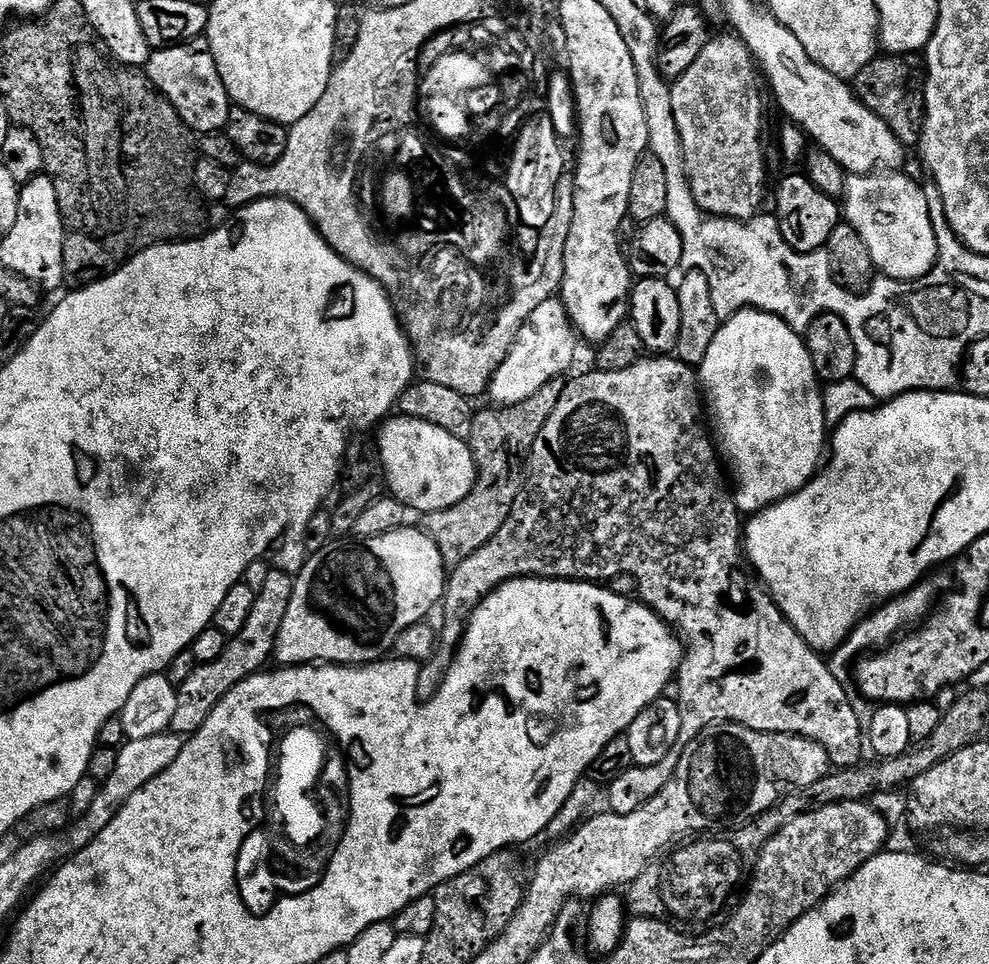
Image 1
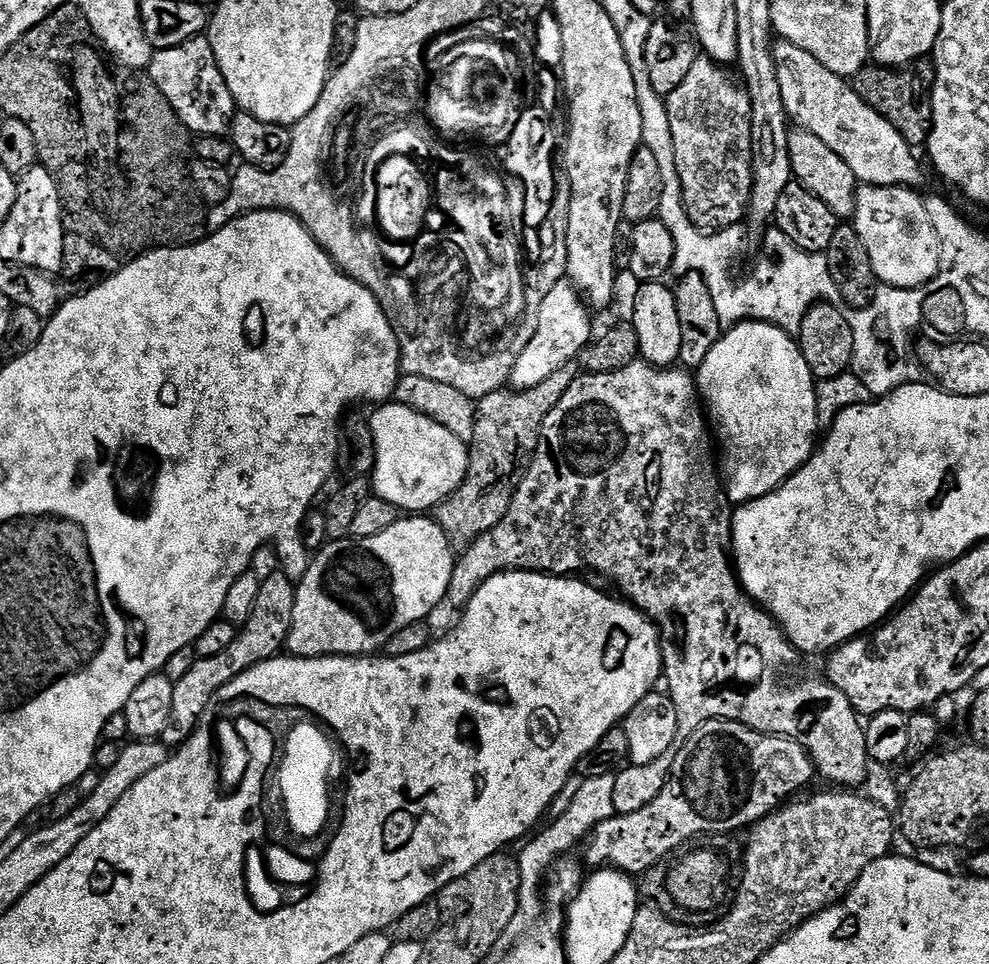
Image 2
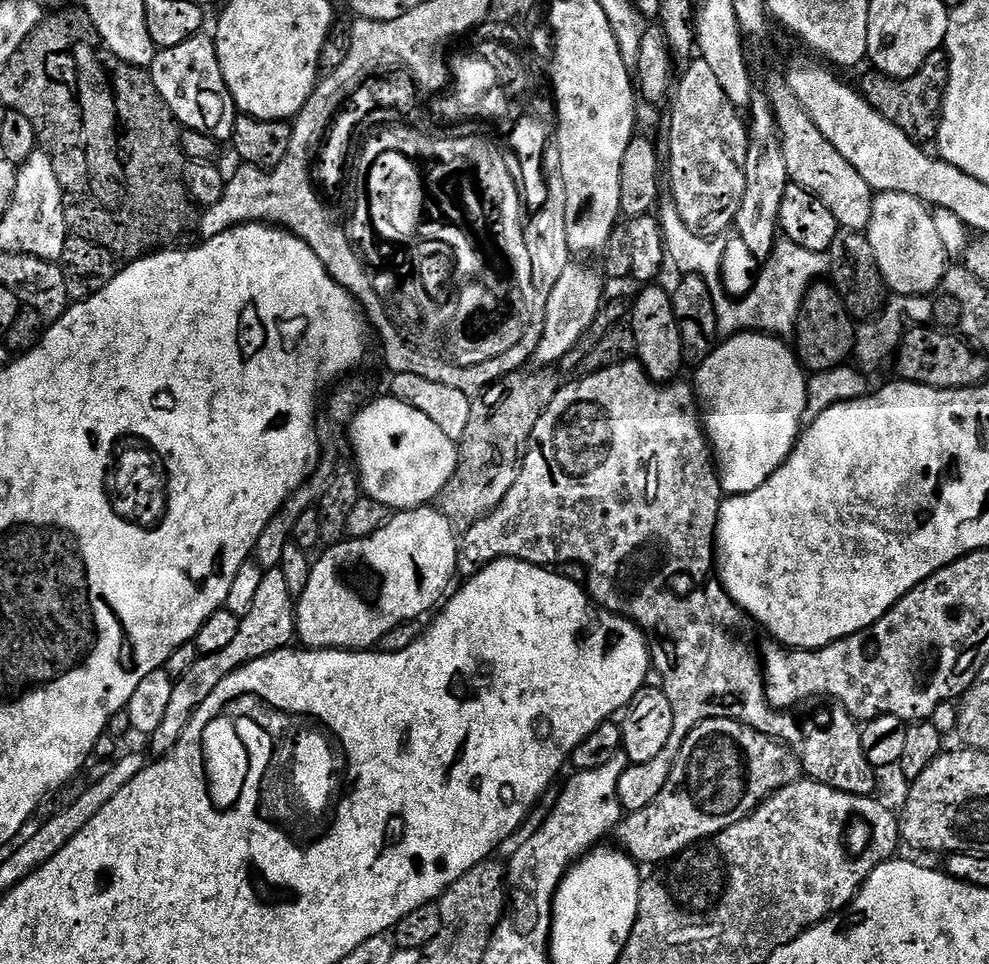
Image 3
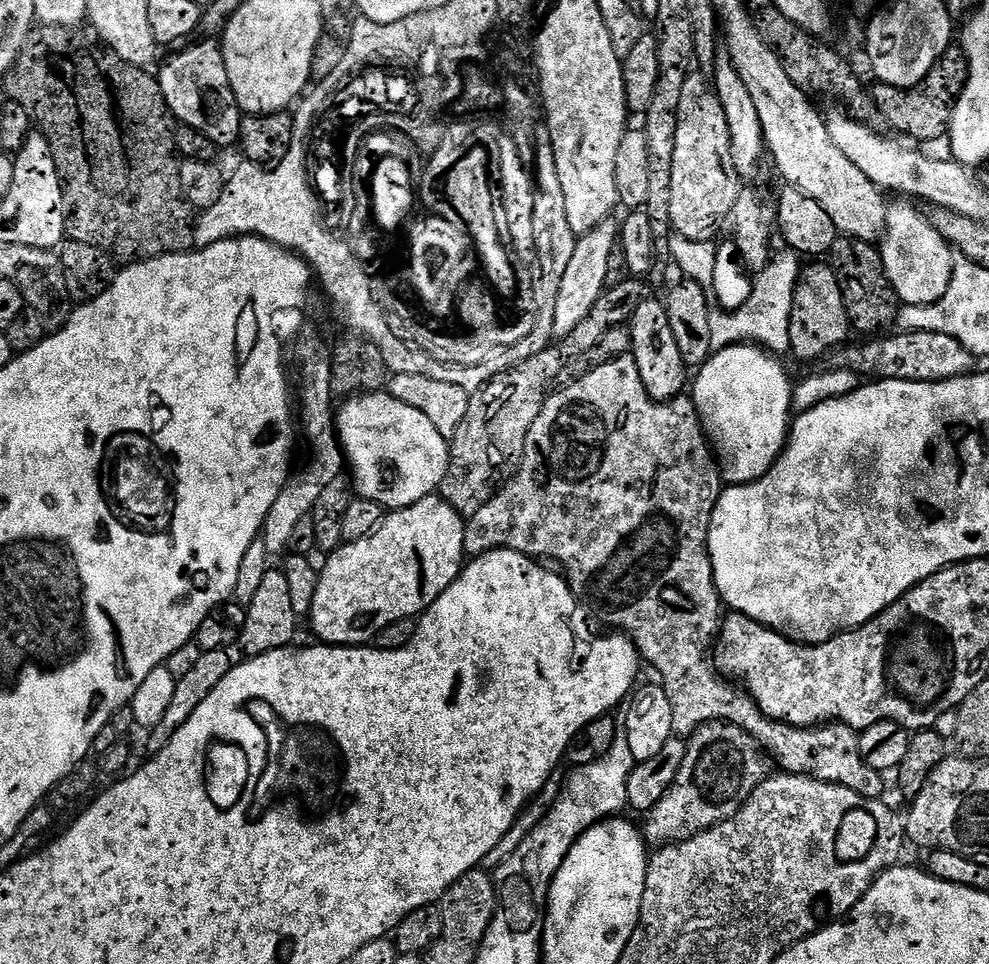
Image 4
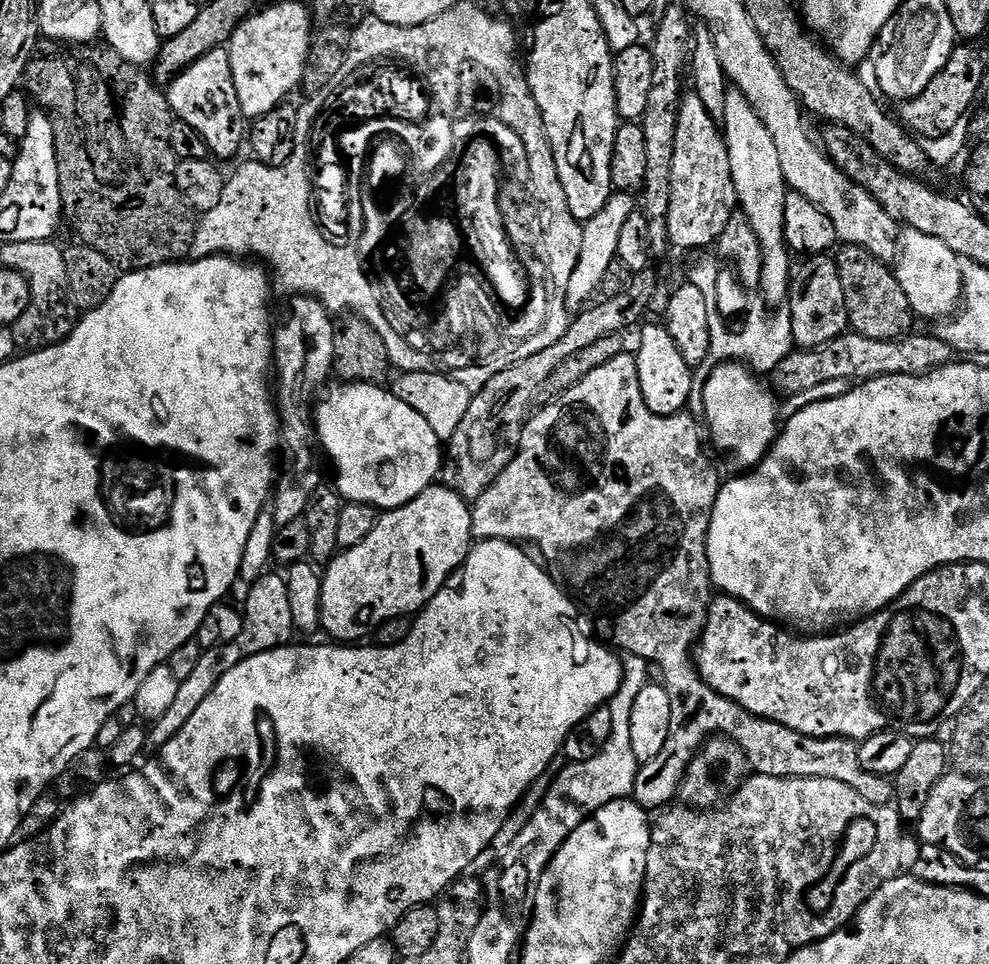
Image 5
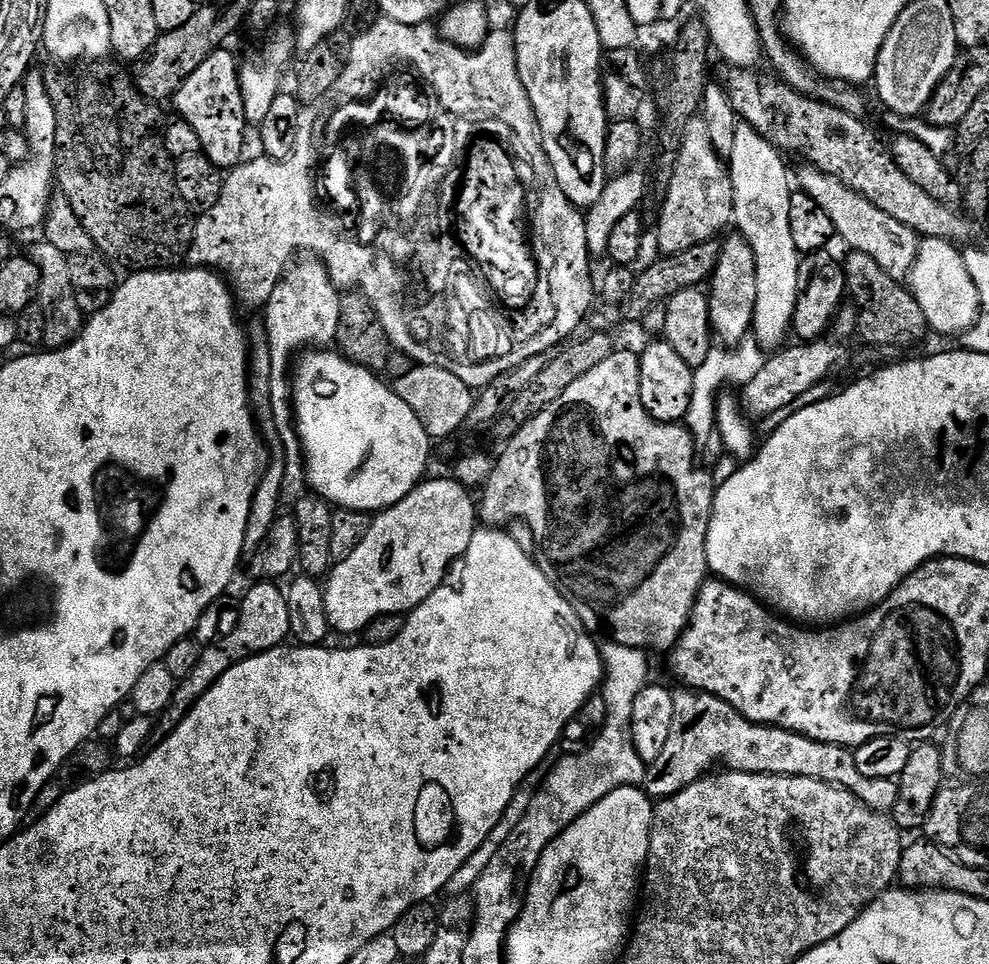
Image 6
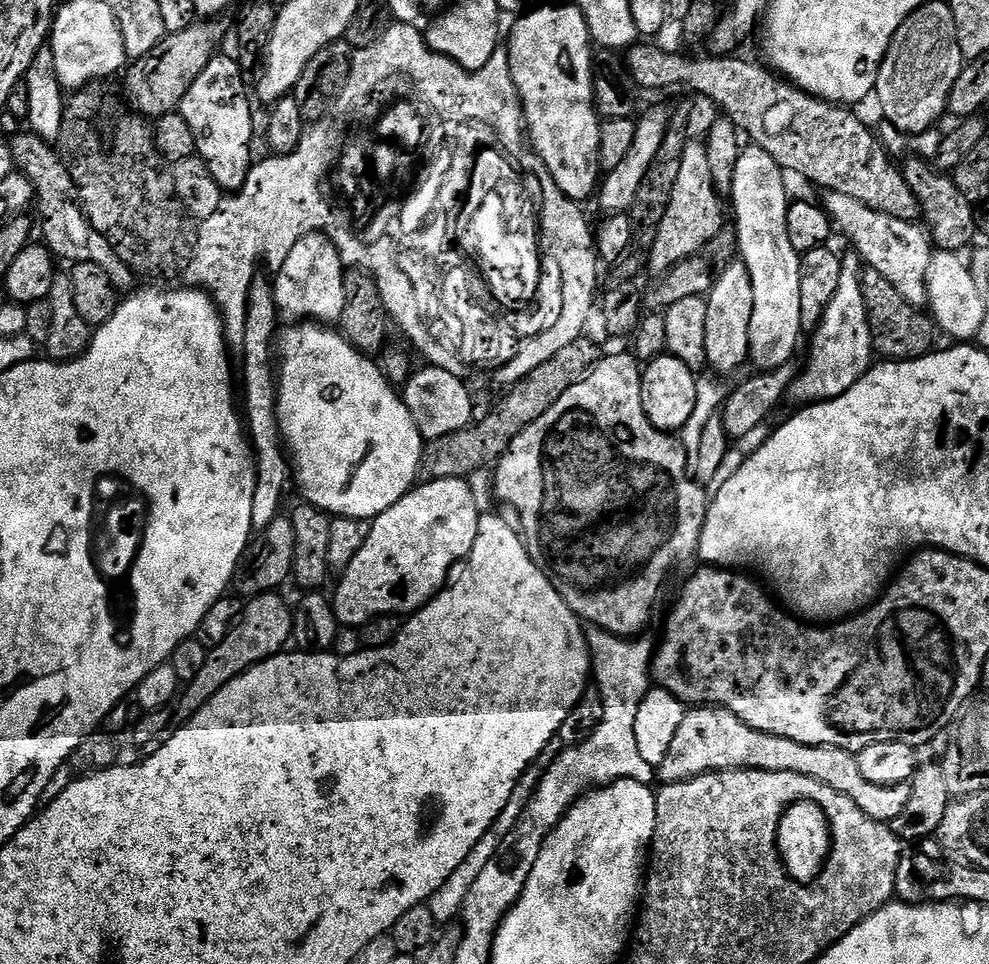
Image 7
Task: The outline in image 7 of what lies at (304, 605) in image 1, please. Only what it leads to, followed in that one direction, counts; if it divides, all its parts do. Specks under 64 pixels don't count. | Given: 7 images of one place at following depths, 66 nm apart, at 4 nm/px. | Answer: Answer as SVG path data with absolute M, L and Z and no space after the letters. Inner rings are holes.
M464 478L421 483L372 521L366 546L358 550L354 562L339 577L336 596L331 597L341 625L359 626L375 616L419 612L449 583L454 569L467 560L478 538L482 509L476 505L468 483Z

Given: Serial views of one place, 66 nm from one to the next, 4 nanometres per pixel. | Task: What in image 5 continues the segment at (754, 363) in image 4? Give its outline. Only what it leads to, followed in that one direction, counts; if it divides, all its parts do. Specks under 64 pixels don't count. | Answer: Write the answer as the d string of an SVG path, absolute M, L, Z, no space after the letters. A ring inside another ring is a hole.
M724 363L718 365L705 382L704 400L703 417L708 418L706 428L712 431L717 450L725 452L740 470L755 468L771 450L778 435L778 400L769 385L743 363Z

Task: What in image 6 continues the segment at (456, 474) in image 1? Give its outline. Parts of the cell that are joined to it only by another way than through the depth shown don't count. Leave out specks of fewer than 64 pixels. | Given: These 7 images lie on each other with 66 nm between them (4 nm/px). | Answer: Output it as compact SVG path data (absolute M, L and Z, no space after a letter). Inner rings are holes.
M336 350L307 351L295 367L292 395L296 409L296 432L300 435L300 442L304 449L304 462L308 465L308 487L315 495L321 496L336 508L349 508L359 512L379 514L386 508L393 508L399 500L406 498L406 494L413 492L416 485L425 479L424 471L428 468L428 455L432 452L434 441L422 426L422 422L418 422L418 414L414 414L414 410L410 410L410 406L406 406L406 402L402 402L402 398L398 398L395 387L388 385L387 388L380 379L381 377L377 373L361 365L356 365Z

